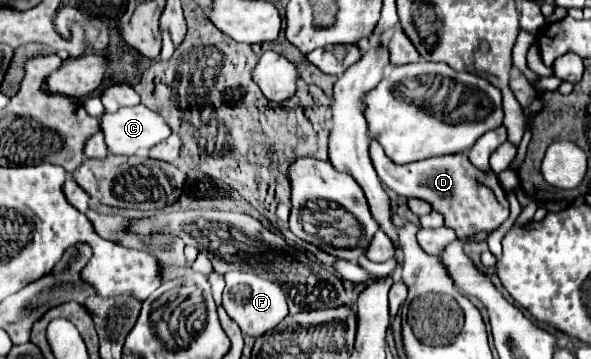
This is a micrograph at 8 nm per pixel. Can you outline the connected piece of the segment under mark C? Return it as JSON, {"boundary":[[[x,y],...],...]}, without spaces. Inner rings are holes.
{"boundary":[[[145,105],[123,107],[117,113],[105,113],[101,117],[101,131],[105,135],[109,151],[115,155],[147,155],[153,145],[165,141],[171,135],[171,127],[167,125],[167,121],[157,111],[151,111]]]}

